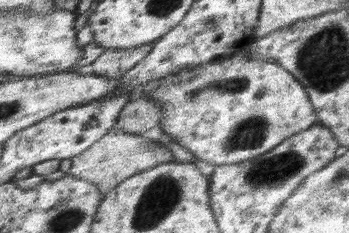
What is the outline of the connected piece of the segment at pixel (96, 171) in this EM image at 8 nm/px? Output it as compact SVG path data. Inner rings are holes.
M110 132L103 138L99 138L97 142L93 142L87 150L71 158L72 166L68 174L93 183L104 196L112 189L115 189L117 185L120 185L121 182L128 181L135 174L171 162L173 159L174 155L171 151L159 149L159 144L155 144L155 142L151 144L150 137L123 132Z

